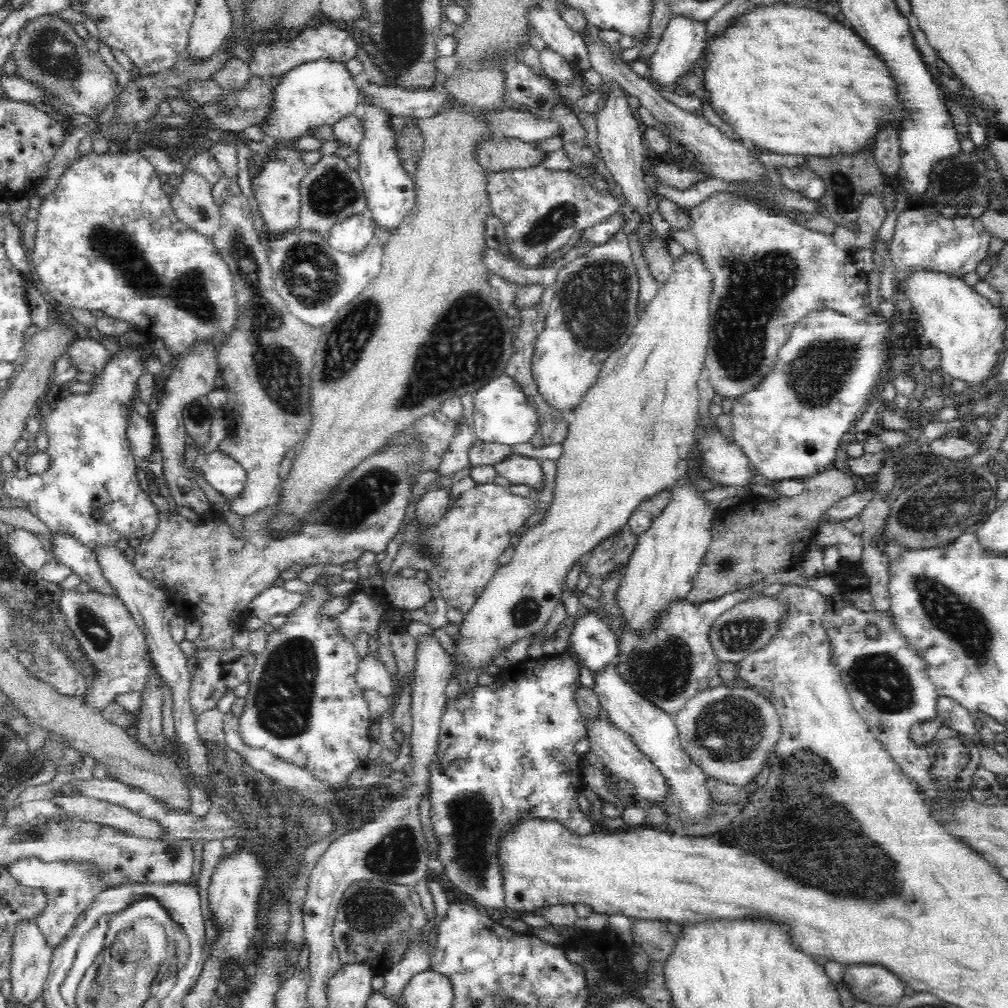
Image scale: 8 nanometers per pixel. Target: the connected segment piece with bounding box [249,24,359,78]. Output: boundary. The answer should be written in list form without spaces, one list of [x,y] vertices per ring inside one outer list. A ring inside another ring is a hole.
[[[325,24],[319,27],[304,28],[302,32],[293,36],[285,37],[273,47],[267,47],[265,44],[253,46],[254,56],[249,62],[251,73],[256,76],[273,77],[283,75],[290,68],[300,63],[310,62],[316,58],[335,59],[338,62],[347,63],[352,59],[356,59],[359,45],[355,40],[343,29],[337,29],[335,26]]]

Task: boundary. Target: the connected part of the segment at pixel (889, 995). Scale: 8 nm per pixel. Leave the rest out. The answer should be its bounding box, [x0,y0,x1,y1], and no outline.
[843,965,903,1005]

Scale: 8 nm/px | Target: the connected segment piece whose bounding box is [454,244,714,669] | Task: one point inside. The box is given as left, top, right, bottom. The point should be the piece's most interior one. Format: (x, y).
(632, 432)

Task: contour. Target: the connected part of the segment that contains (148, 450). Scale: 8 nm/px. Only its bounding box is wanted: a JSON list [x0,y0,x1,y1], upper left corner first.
[127,413,157,462]

